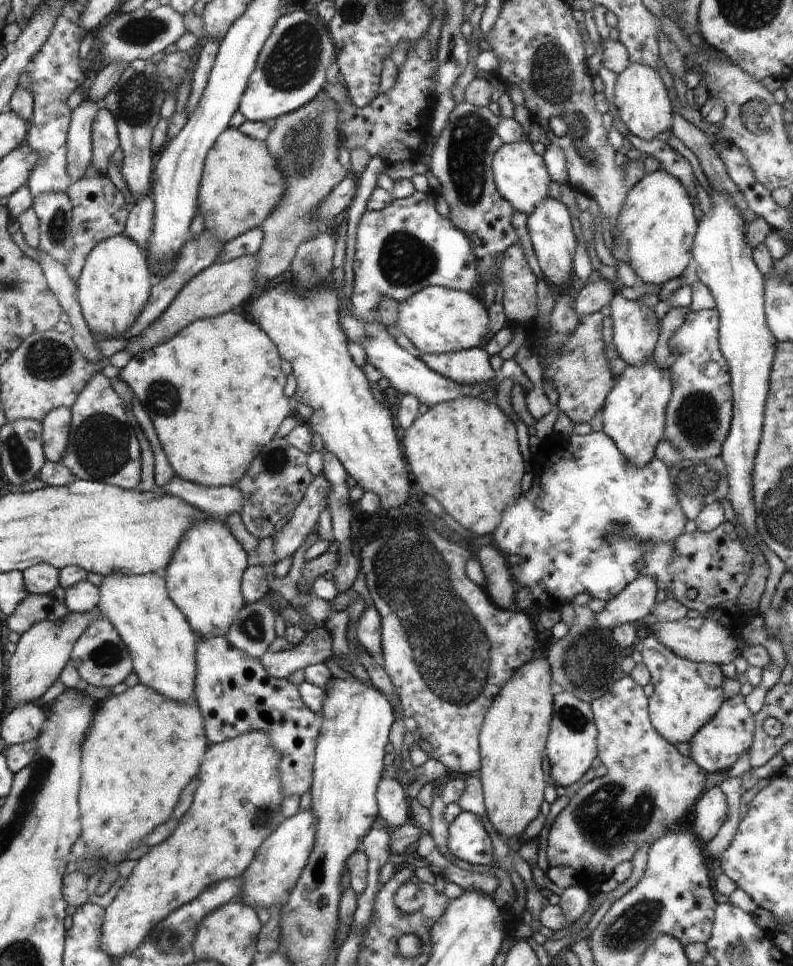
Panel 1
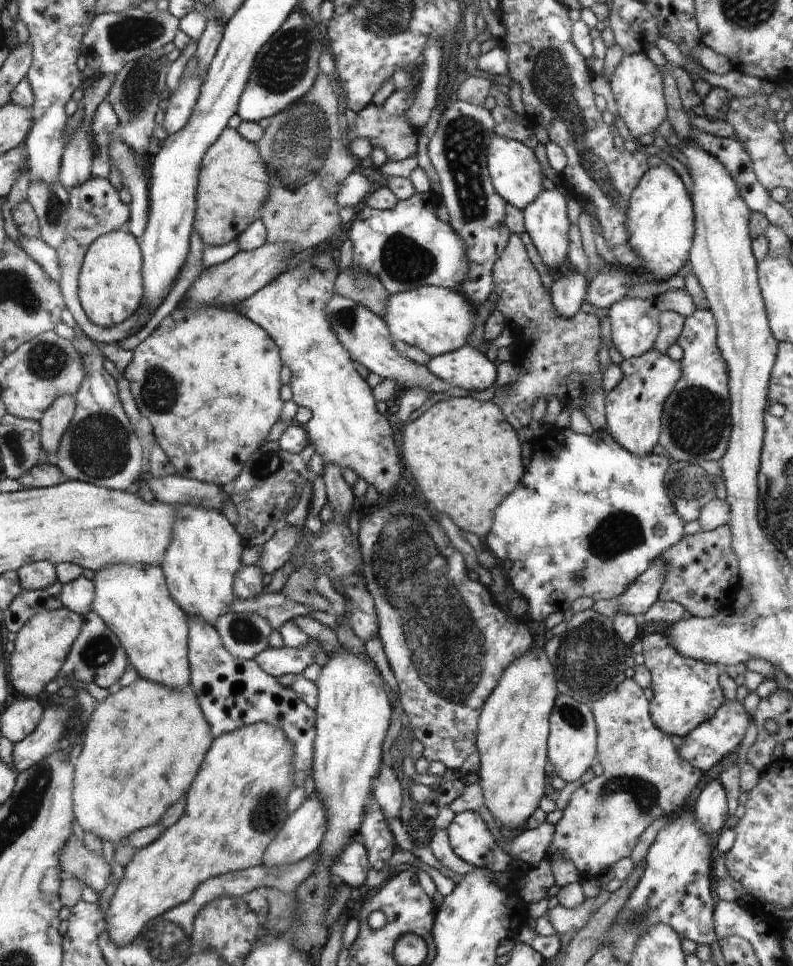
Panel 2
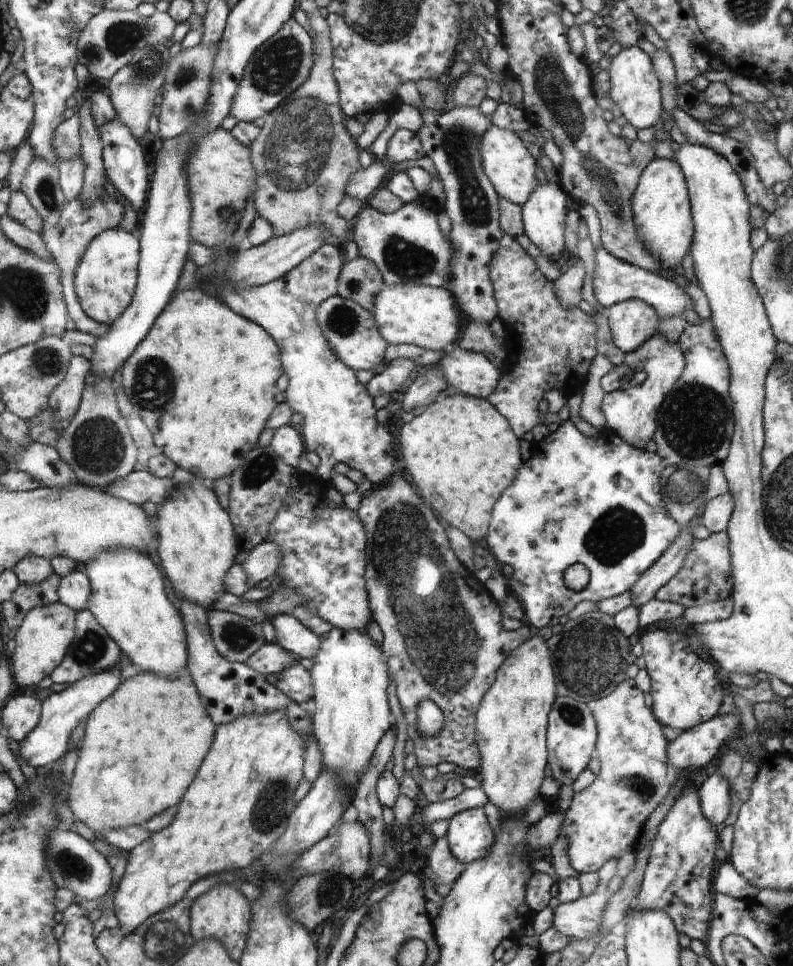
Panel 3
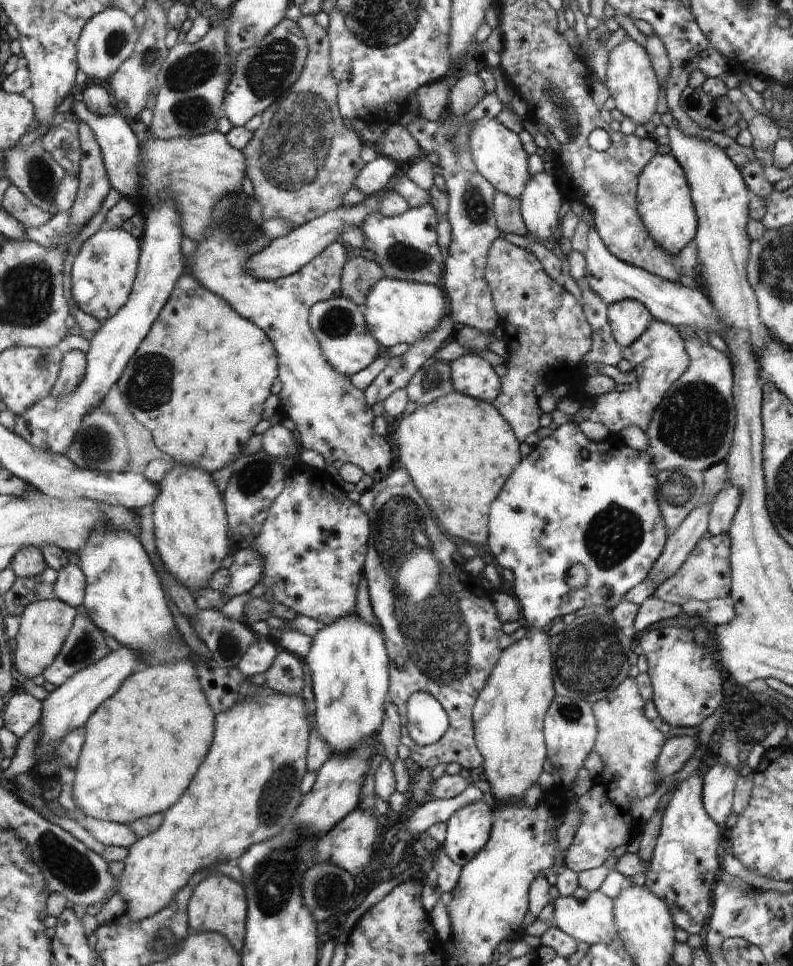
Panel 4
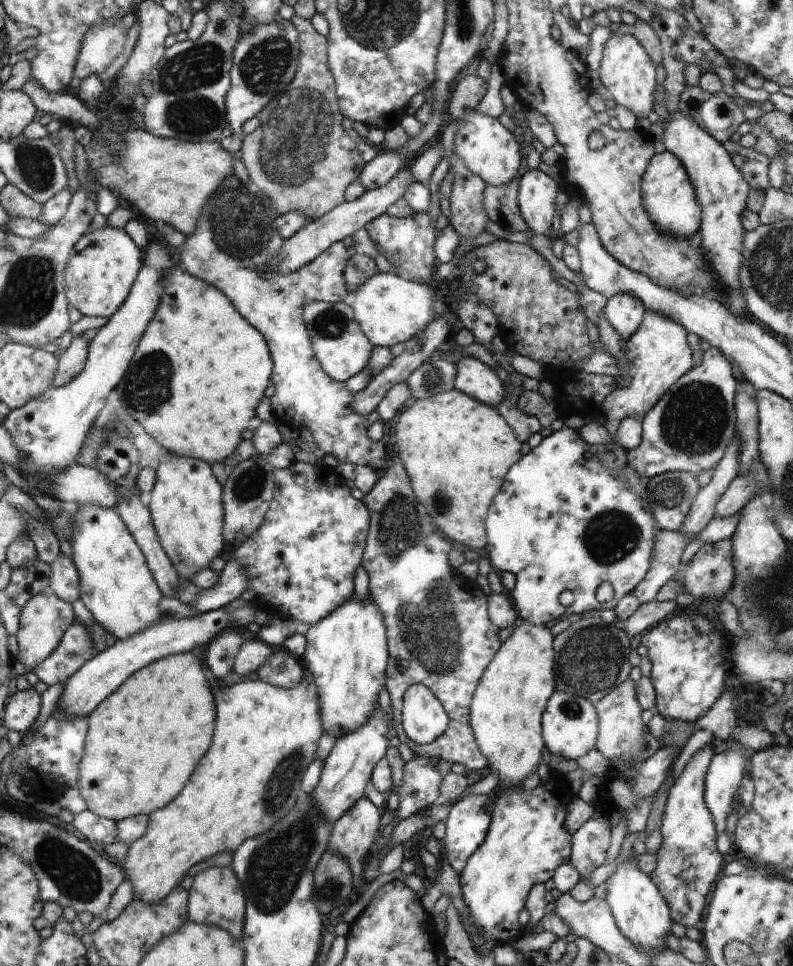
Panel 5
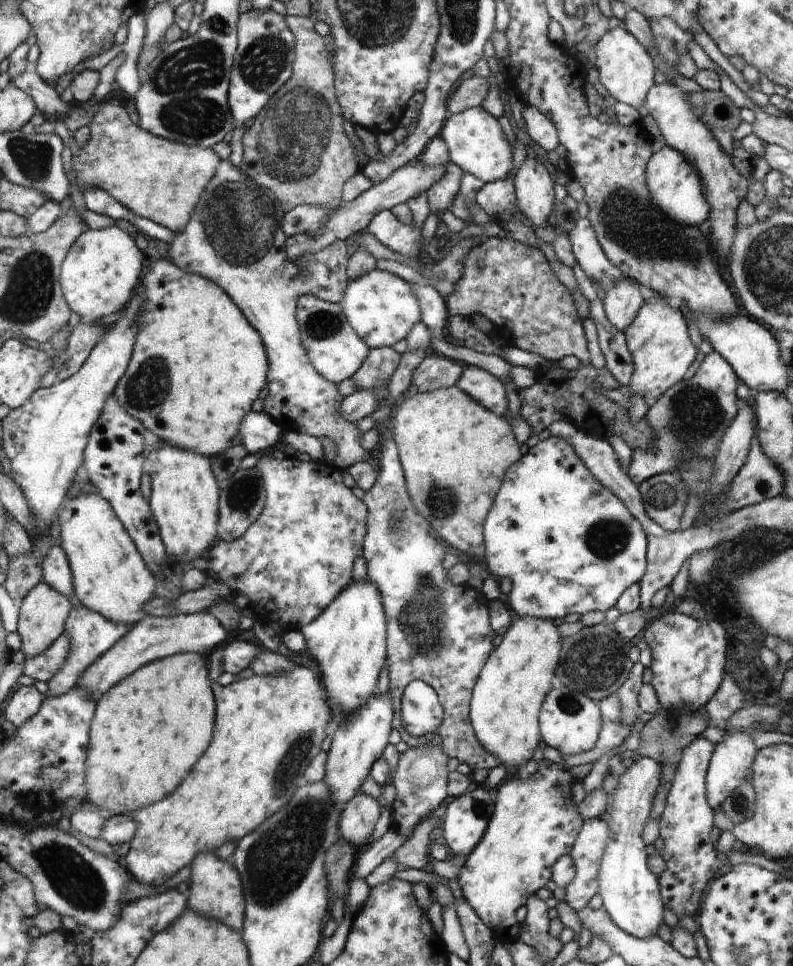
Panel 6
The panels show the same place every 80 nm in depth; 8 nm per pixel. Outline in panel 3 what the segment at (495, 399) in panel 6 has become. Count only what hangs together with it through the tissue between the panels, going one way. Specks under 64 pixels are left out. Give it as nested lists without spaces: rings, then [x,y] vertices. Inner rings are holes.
[[[456,346],[439,361],[449,387],[462,395],[487,399],[496,388],[500,374],[482,354]]]

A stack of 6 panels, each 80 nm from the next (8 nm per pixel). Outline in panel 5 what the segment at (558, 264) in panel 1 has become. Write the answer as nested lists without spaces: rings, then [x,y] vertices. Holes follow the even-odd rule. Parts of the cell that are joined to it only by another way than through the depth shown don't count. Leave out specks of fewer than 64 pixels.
[[[539,168],[526,172],[517,184],[517,201],[522,218],[533,234],[548,236],[554,208],[556,208],[556,182]]]

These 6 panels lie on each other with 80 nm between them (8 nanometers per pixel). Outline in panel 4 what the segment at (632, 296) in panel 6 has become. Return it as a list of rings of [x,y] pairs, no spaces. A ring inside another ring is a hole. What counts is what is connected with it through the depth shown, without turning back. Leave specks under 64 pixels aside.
[[[622,299],[607,306],[612,336],[623,348],[635,343],[654,320],[650,311],[634,299]]]

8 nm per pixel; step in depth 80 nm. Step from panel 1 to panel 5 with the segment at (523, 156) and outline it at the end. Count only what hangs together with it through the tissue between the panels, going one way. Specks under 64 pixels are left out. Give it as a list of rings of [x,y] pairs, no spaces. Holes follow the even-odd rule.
[[[470,112],[465,116],[466,121],[459,126],[453,146],[454,154],[458,155],[465,165],[477,173],[487,185],[506,186],[510,183],[518,184],[514,178],[518,176],[518,168],[522,164],[520,146],[514,138],[514,134],[506,130],[498,119],[482,115],[481,113]]]

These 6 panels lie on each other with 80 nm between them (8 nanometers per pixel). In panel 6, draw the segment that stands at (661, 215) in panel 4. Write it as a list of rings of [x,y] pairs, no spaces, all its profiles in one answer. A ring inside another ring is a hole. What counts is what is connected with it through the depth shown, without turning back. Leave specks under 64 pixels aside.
[[[668,145],[654,153],[649,160],[646,186],[653,203],[670,217],[670,220],[699,228],[700,224],[709,218],[710,205],[705,199],[704,185],[697,169],[682,153]]]

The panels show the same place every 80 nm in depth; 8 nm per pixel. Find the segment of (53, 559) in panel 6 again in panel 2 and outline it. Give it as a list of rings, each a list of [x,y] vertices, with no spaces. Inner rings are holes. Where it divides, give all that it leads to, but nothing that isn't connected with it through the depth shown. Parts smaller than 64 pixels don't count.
[[[82,574],[76,580],[63,584],[59,597],[64,607],[84,616],[93,610],[95,584]]]

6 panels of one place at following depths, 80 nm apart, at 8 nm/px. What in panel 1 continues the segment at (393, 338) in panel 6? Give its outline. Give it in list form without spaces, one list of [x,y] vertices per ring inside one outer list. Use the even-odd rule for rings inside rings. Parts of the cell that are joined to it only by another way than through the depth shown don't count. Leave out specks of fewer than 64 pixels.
[[[430,285],[400,303],[397,318],[398,338],[405,334],[421,353],[449,353],[482,346],[488,332],[488,312],[484,304],[459,290]]]

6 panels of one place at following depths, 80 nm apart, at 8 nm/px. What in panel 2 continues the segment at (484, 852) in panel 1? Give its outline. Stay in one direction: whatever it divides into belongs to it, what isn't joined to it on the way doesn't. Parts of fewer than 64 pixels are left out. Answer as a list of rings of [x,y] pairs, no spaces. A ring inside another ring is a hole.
[[[474,811],[456,813],[447,828],[452,850],[478,869],[508,872],[511,856],[500,850],[484,821]]]

